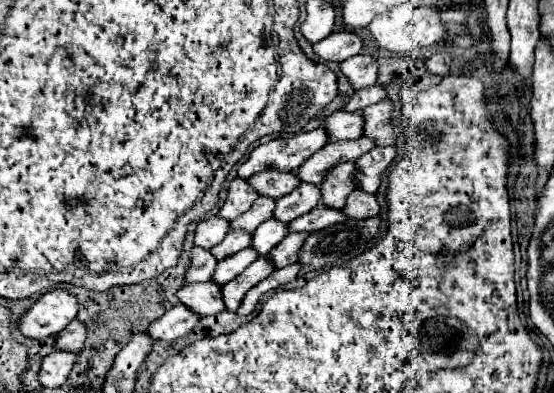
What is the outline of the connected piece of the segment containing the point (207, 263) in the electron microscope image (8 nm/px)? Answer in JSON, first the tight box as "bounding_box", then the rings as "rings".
{"bounding_box":[184,247,216,283],"rings":[[[192,247],[190,249],[190,267],[184,275],[184,283],[196,283],[196,281],[210,281],[216,267],[216,259],[208,249]]]}

